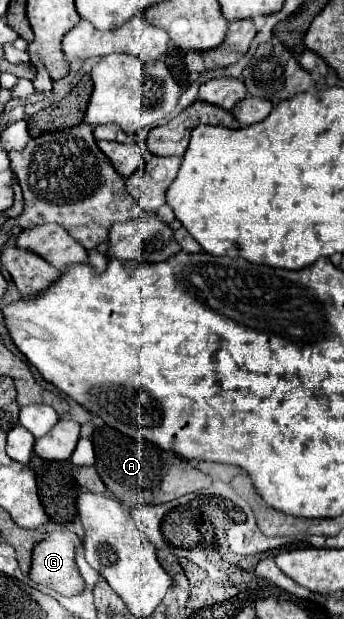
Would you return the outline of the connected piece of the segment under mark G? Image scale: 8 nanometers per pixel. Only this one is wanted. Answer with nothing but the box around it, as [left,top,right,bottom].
[29,531,85,595]

